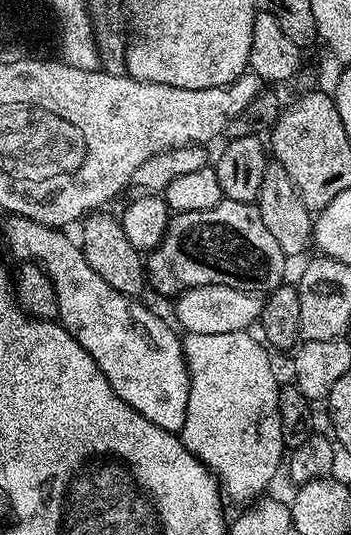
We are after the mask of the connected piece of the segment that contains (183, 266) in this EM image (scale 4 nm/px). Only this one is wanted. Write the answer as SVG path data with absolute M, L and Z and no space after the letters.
M224 199L208 211L172 214L168 218L163 240L146 260L145 279L148 284L155 286L157 294L171 295L170 297L178 296L186 288L201 285L229 285L242 291L270 293L284 282L283 274L287 271L287 263L289 259L284 255L281 245L277 245L273 233L265 229L265 221L261 221L258 206L255 203Z

